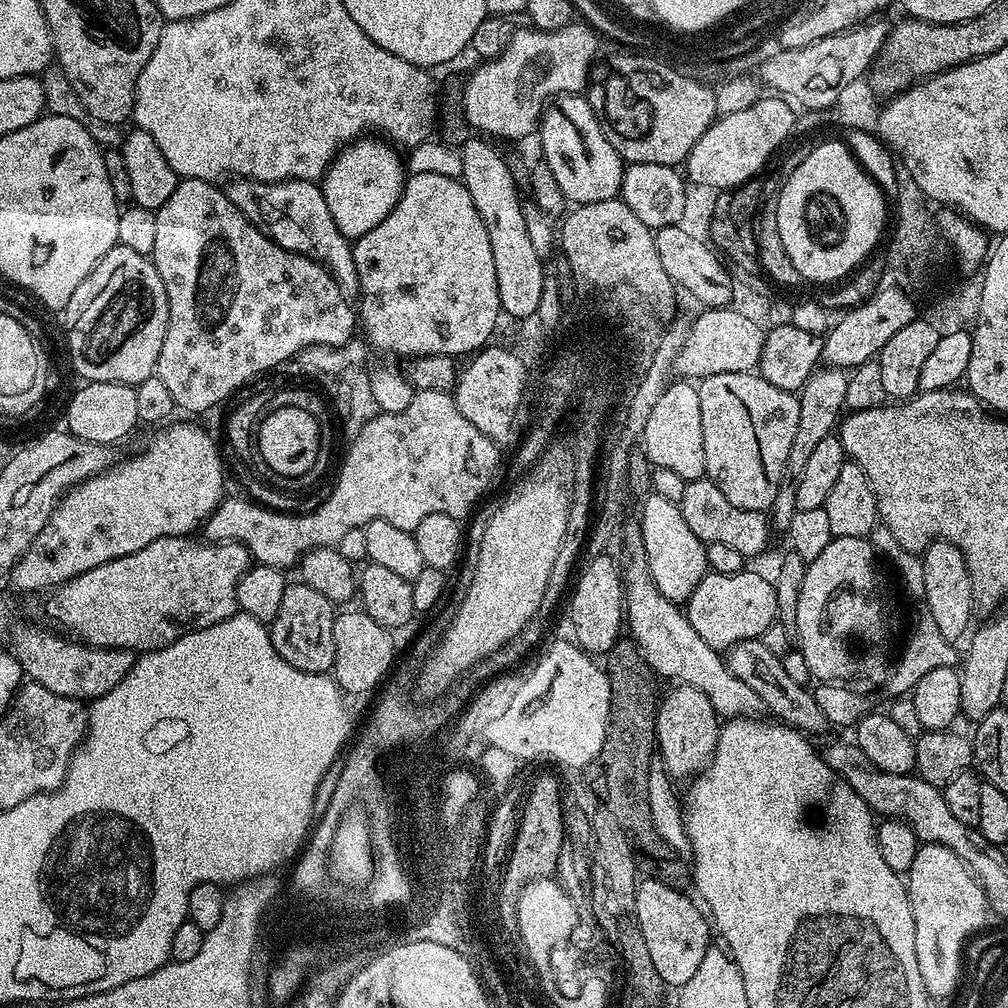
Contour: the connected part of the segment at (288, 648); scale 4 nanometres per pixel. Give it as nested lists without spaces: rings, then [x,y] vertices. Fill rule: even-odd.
[[[302,582],[289,583],[288,589],[282,594],[282,606],[278,606],[278,614],[271,622],[270,631],[274,650],[278,650],[278,654],[282,654],[286,662],[290,662],[290,666],[303,672],[331,673],[334,666],[334,605],[322,598],[318,590]]]

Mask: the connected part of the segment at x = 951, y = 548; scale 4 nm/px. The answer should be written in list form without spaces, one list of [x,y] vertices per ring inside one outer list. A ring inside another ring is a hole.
[[[945,540],[931,541],[922,553],[922,582],[924,583],[923,607],[930,614],[930,618],[934,618],[938,630],[947,640],[959,641],[959,636],[973,627],[972,616],[974,617],[976,606],[974,590],[970,582],[970,570],[966,566],[966,558],[962,550],[958,550],[958,546]]]

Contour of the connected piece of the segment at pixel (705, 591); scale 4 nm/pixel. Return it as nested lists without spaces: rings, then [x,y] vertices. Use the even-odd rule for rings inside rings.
[[[751,570],[738,574],[709,571],[686,601],[686,615],[698,638],[711,648],[727,650],[743,640],[758,640],[770,625],[777,623],[773,581]]]

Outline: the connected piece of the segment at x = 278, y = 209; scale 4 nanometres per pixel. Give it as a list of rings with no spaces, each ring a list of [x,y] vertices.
[[[232,178],[227,184],[223,189],[226,198],[257,230],[265,232],[278,246],[324,265],[345,296],[352,298],[359,293],[360,279],[354,266],[352,244],[342,234],[342,230],[334,226],[334,218],[326,207],[324,190],[319,183],[310,180],[279,180],[267,184],[261,180]]]

